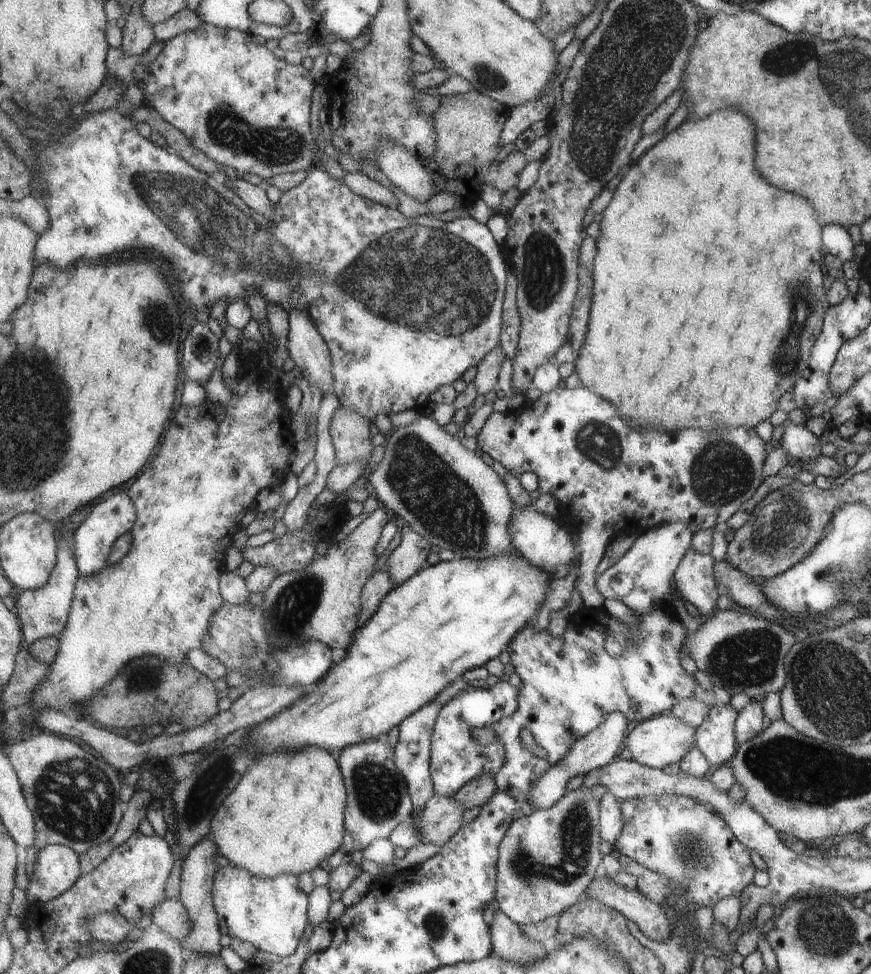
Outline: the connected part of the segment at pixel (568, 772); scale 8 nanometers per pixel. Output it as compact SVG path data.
M623 712L607 714L597 728L587 732L583 738L579 738L575 742L575 748L571 748L571 752L555 768L551 768L551 772L547 772L547 776L543 776L543 780L539 780L539 784L535 784L535 788L531 792L531 798L529 798L529 806L525 806L525 810L529 810L529 808L535 808L535 810L553 808L559 800L563 800L567 796L565 788L567 788L571 778L583 776L585 772L591 772L591 770L595 770L599 766L605 766L605 764L613 762L615 756L621 752L623 740L627 736L625 734L627 726L629 726L629 722L627 722L627 716Z

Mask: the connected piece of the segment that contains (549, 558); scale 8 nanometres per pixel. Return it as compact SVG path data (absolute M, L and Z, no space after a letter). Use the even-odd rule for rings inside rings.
M531 502L527 506L515 506L513 518L509 522L509 536L511 536L513 548L517 552L521 552L523 556L527 556L537 566L543 566L545 570L555 572L557 578L565 578L569 574L569 568L577 556L577 552L575 552L577 548L571 542L571 534L563 526L559 526L559 520L539 512L535 502Z

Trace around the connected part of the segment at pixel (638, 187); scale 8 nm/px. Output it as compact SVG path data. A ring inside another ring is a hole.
M723 106L719 112L709 112L707 116L693 116L683 120L675 130L671 130L669 134L665 134L659 142L655 142L651 148L647 148L639 158L635 158L635 162L631 162L631 166L627 166L627 172L623 174L623 180L619 180L617 188L611 192L611 200L607 204L607 208L599 214L601 220L597 222L599 232L595 234L595 256L593 256L593 268L591 268L591 276L593 276L593 300L591 300L591 314L589 314L589 324L587 324L587 334L585 334L585 342L583 348L579 352L579 356L575 356L575 374L581 382L581 386L593 390L597 396L607 398L609 402L613 402L619 412L623 414L623 418L631 418L635 422L641 424L655 424L661 426L665 430L677 430L677 428L719 428L719 426L745 426L745 428L759 428L759 424L763 424L763 420L771 420L771 416L775 416L775 412L779 412L777 408L777 400L785 390L791 390L791 386L795 384L795 380L799 380L799 376L803 376L803 370L807 368L807 360L811 360L811 348L815 348L815 340L819 338L819 332L823 332L823 312L827 312L827 302L825 302L825 290L823 290L823 272L821 272L821 242L823 242L823 234L819 234L819 224L813 218L813 210L811 204L803 198L797 198L795 194L789 192L781 192L775 186L771 186L753 166L753 142L755 142L755 128L753 122L749 118L745 118L745 114L741 114L741 110L737 106ZM639 202L645 202L647 208L655 208L659 212L663 212L665 216L639 216Z

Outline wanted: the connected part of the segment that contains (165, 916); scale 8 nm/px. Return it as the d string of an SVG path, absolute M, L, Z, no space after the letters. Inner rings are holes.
M167 900L163 904L159 904L153 910L153 924L157 924L161 930L169 932L175 938L189 938L195 924L193 918L189 914L189 908L185 906L185 902L179 900Z

